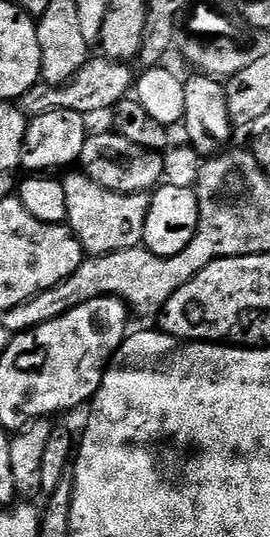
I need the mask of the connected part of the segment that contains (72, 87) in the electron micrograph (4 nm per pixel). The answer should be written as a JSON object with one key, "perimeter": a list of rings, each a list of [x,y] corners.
{"perimeter":[[[104,56],[90,57],[67,84],[62,86],[38,84],[31,87],[19,100],[21,111],[30,120],[56,110],[70,110],[86,116],[97,114],[100,110],[112,111],[117,103],[130,97],[135,78],[134,75],[129,75],[129,69],[131,66],[128,62],[113,62]]]}

